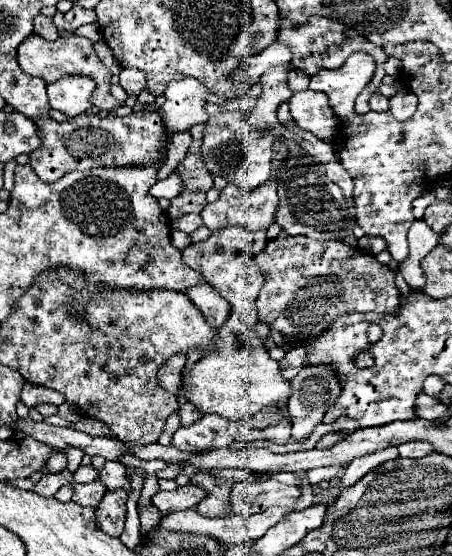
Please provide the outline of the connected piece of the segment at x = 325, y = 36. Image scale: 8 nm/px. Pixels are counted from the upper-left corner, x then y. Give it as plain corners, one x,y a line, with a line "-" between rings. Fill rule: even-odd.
324,18
310,20
306,25
298,29
282,28
279,32
278,39
282,43
289,43
289,48
292,52
291,65
295,69
301,69
301,71
309,73
309,75
315,75
315,71
319,71
319,69
335,69
335,67
340,67
347,57
354,52
363,51
363,53
371,55
375,59
375,75
371,77
371,81
367,83
367,87
359,93
357,103
355,103
355,111
357,113
367,113
369,111
369,97
381,85
381,77
385,75
383,63
385,63
387,55
383,53
381,47
373,45
365,37
357,34
355,29
345,27
342,23
334,22
332,19

